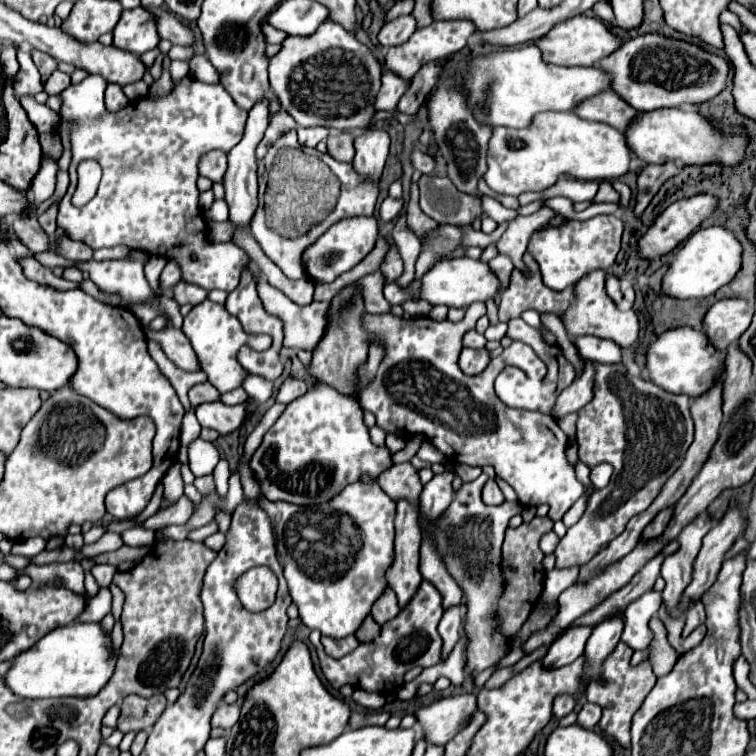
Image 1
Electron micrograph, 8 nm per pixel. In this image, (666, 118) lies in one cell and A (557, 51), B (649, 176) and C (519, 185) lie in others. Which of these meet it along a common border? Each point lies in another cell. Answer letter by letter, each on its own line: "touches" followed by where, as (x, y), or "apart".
A: apart
B: touches (665, 162)
C: touches (625, 143)

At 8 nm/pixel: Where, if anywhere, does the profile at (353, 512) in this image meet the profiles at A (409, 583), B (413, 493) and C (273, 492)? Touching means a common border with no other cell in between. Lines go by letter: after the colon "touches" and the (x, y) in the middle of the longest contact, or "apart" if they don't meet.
A: touches (393, 545)
B: touches (385, 492)
C: touches (309, 505)

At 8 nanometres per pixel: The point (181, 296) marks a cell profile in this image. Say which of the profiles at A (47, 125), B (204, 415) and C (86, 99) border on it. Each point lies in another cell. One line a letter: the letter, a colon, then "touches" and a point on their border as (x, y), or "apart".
A: apart
B: apart
C: touches (195, 285)

